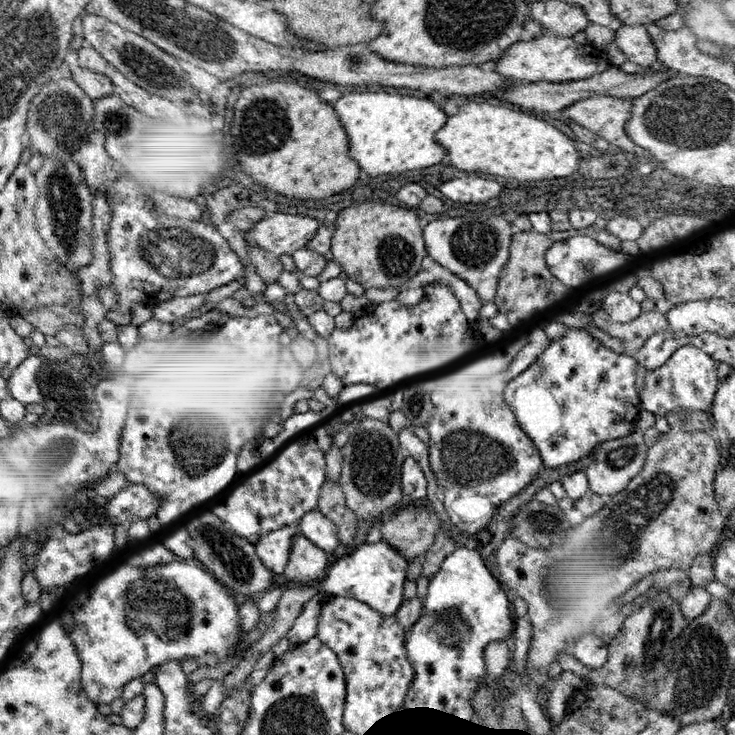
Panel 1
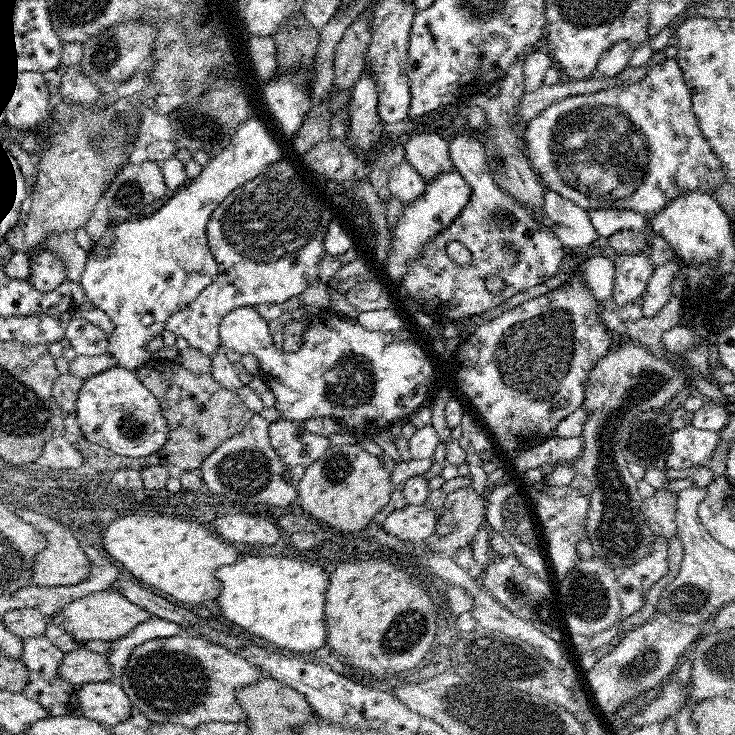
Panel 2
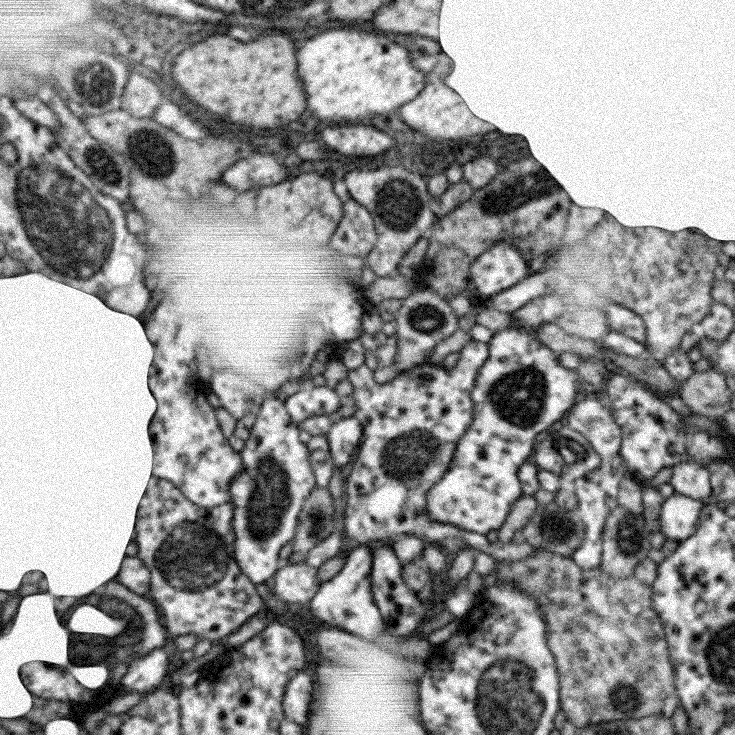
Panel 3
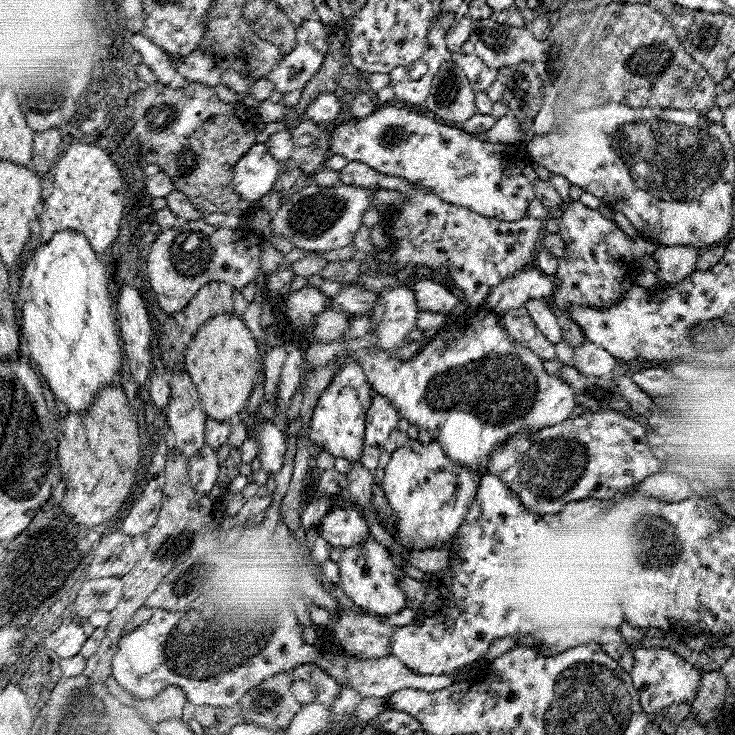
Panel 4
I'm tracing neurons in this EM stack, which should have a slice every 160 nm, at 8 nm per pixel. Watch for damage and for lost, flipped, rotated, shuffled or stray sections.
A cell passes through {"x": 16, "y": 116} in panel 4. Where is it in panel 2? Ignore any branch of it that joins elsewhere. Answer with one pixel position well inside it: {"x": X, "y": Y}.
{"x": 106, "y": 615}

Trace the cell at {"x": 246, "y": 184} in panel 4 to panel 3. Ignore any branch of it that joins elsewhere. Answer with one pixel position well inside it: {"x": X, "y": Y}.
{"x": 502, "y": 267}

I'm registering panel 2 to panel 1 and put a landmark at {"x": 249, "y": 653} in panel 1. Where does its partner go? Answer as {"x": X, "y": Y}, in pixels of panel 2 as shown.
{"x": 507, "y": 91}

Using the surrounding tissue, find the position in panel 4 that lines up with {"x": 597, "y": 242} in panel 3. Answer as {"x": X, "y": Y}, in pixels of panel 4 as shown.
{"x": 233, "y": 75}

